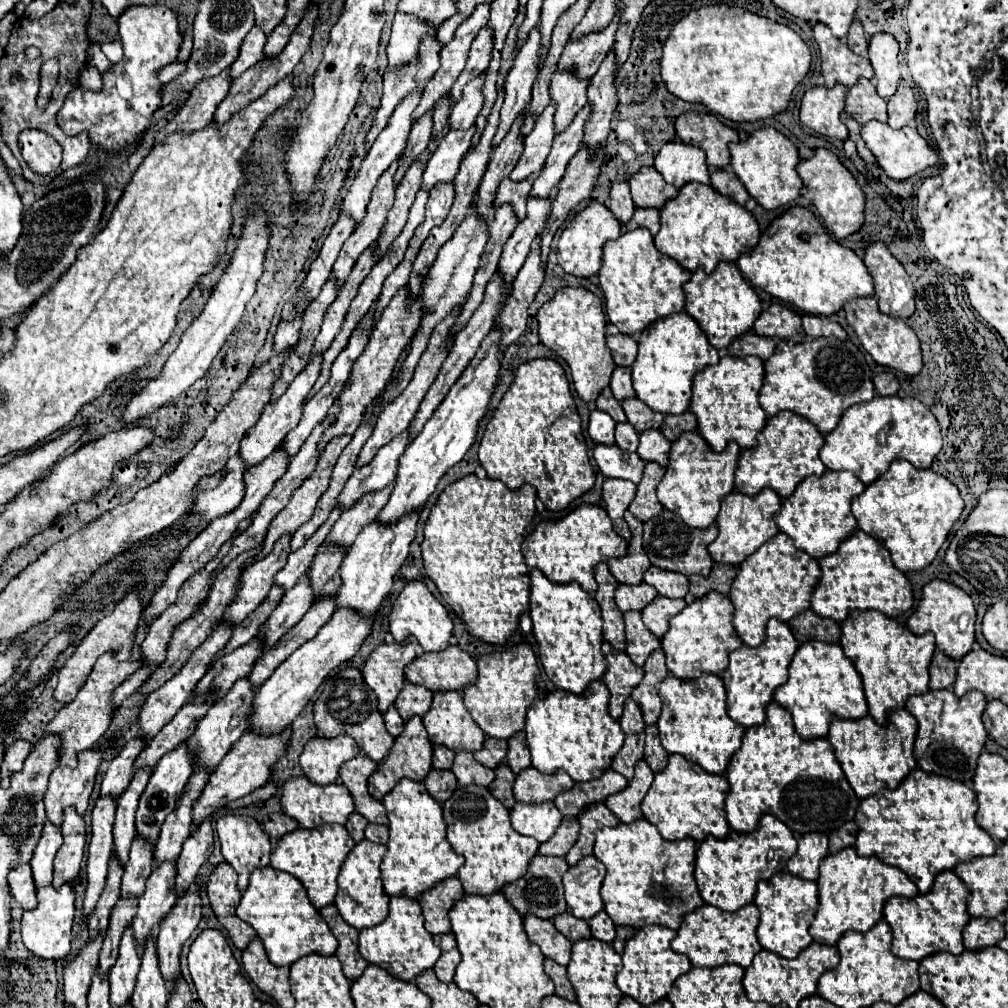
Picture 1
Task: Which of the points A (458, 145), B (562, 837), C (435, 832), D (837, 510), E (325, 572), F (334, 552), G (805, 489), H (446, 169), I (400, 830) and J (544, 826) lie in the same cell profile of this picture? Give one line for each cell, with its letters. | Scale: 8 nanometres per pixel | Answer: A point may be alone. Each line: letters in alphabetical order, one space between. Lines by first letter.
A H
B
C I
D G
E F
J

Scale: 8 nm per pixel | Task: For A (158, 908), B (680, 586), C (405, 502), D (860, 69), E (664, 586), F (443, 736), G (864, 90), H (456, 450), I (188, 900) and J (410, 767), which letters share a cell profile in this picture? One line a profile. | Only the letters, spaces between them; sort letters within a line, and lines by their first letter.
A
B E
C H
D
F
G
I
J

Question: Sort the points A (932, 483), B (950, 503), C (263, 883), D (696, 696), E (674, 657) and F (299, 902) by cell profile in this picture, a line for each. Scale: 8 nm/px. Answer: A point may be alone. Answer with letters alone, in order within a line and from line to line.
A B
C F
D
E

